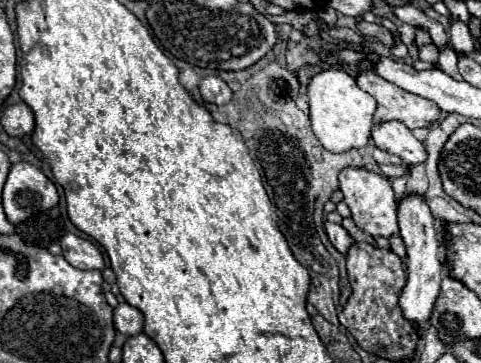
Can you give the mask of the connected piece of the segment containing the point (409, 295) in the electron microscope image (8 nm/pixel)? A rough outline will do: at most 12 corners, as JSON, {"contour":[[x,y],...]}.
{"contour":[[418,194],[398,204],[408,250],[404,316],[424,332],[440,294],[440,222]]}

